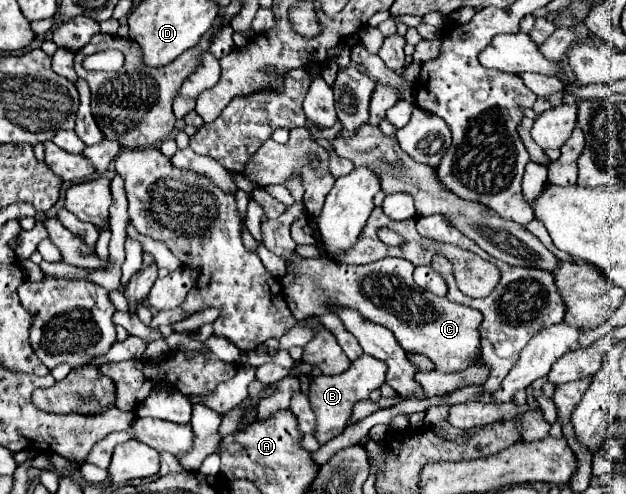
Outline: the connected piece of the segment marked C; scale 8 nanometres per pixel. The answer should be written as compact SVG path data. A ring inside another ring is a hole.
M292 252L288 260L288 274L282 278L284 298L296 320L322 316L334 306L358 310L364 320L382 324L394 332L398 344L412 354L422 354L432 360L438 372L462 372L480 356L478 324L482 316L478 310L438 298L412 280L414 264L404 258L384 258L364 266L336 264L328 258L308 260Z

